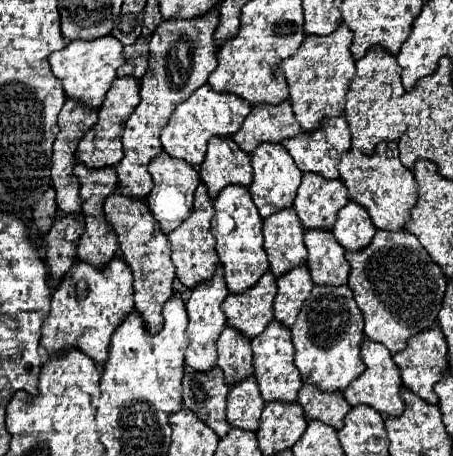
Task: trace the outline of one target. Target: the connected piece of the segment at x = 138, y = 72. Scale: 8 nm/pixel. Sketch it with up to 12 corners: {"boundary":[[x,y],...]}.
{"boundary":[[148,37],[124,45],[126,63],[118,77],[140,79],[146,73]]}

